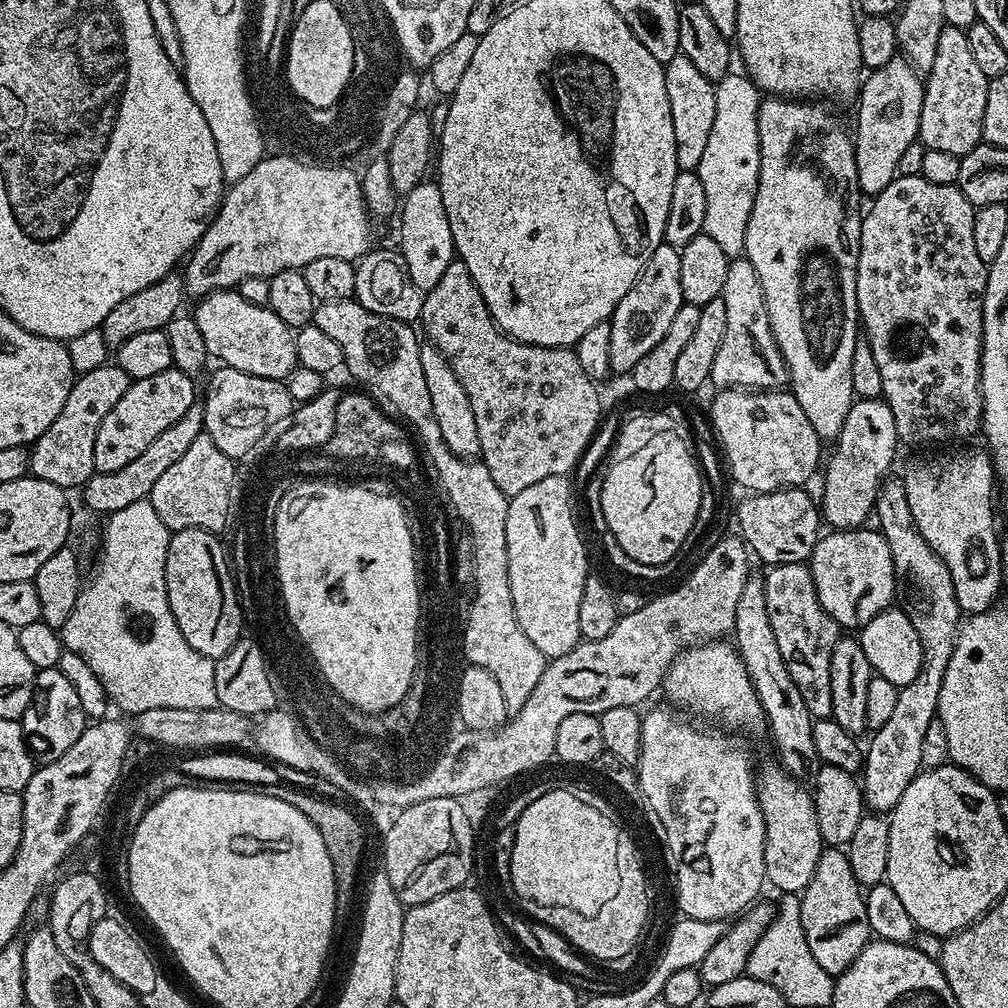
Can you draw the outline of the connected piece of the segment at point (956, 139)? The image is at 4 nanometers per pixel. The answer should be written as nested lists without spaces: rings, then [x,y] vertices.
[[[946,26],[938,34],[938,50],[934,50],[934,66],[926,73],[924,80],[924,97],[920,111],[919,143],[925,149],[946,151],[956,156],[965,156],[974,150],[982,140],[982,114],[986,114],[986,90],[990,77],[982,74],[974,53],[970,50],[970,42],[965,29]]]

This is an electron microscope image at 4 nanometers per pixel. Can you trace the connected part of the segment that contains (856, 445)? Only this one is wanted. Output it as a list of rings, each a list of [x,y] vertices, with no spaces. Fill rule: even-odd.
[[[860,398],[855,401],[852,405],[852,409],[846,414],[846,418],[842,422],[842,430],[839,436],[836,437],[834,441],[834,447],[836,447],[836,453],[833,454],[832,458],[827,459],[826,467],[823,469],[824,472],[824,504],[822,500],[822,516],[825,521],[828,520],[832,523],[831,527],[836,530],[856,530],[861,527],[860,524],[868,515],[874,512],[877,507],[877,497],[880,495],[880,487],[885,481],[886,477],[889,475],[888,467],[892,464],[892,459],[896,456],[896,444],[898,445],[898,437],[896,435],[896,427],[894,426],[894,414],[892,413],[892,407],[888,404],[887,400],[883,398]]]

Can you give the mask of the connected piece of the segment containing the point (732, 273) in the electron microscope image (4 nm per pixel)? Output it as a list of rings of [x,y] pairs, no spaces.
[[[729,259],[726,280],[720,296],[726,302],[726,335],[722,338],[722,346],[718,346],[718,354],[714,354],[711,383],[716,386],[761,386],[766,390],[783,389],[790,380],[788,364],[784,361],[784,355],[781,354],[772,333],[762,282],[758,278],[756,268],[748,259]]]

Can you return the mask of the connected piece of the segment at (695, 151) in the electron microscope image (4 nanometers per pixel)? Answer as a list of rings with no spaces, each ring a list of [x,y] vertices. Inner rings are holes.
[[[678,54],[664,65],[666,94],[670,98],[670,114],[674,118],[674,146],[676,147],[676,167],[680,170],[694,170],[702,162],[706,141],[714,127],[714,102],[716,84],[707,80],[694,66],[694,62],[683,54]]]

